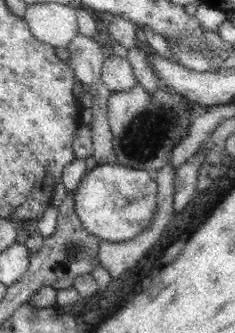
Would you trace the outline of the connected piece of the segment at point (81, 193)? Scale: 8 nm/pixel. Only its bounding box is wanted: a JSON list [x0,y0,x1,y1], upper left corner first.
[75,164,157,243]

